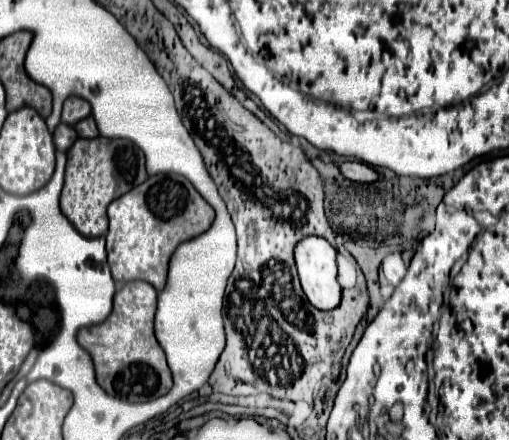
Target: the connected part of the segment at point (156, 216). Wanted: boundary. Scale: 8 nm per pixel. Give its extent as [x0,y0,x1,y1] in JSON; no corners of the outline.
[106,173,214,291]

